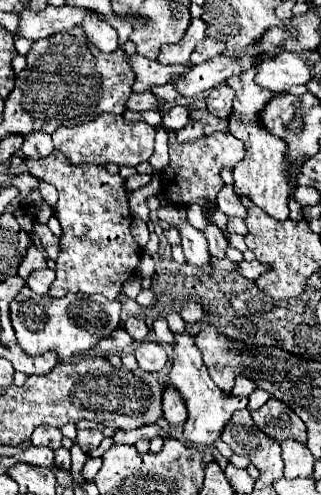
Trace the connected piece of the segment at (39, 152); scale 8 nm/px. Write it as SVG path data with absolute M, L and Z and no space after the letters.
M31 133L25 137L21 151L25 153L25 157L33 157L33 159L41 159L47 157L53 151L53 141L51 135L43 135L43 133Z

